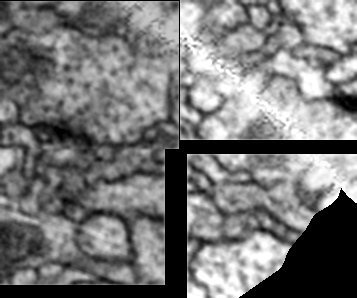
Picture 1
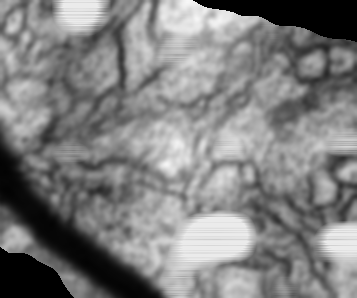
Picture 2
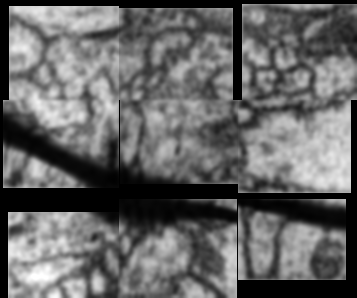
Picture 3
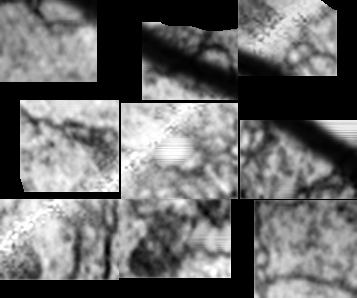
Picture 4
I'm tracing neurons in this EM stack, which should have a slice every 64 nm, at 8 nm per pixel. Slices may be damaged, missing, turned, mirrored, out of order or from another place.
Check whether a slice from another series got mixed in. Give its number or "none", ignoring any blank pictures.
none

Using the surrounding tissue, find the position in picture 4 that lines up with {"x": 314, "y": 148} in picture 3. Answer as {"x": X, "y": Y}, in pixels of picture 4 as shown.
{"x": 55, "y": 70}

